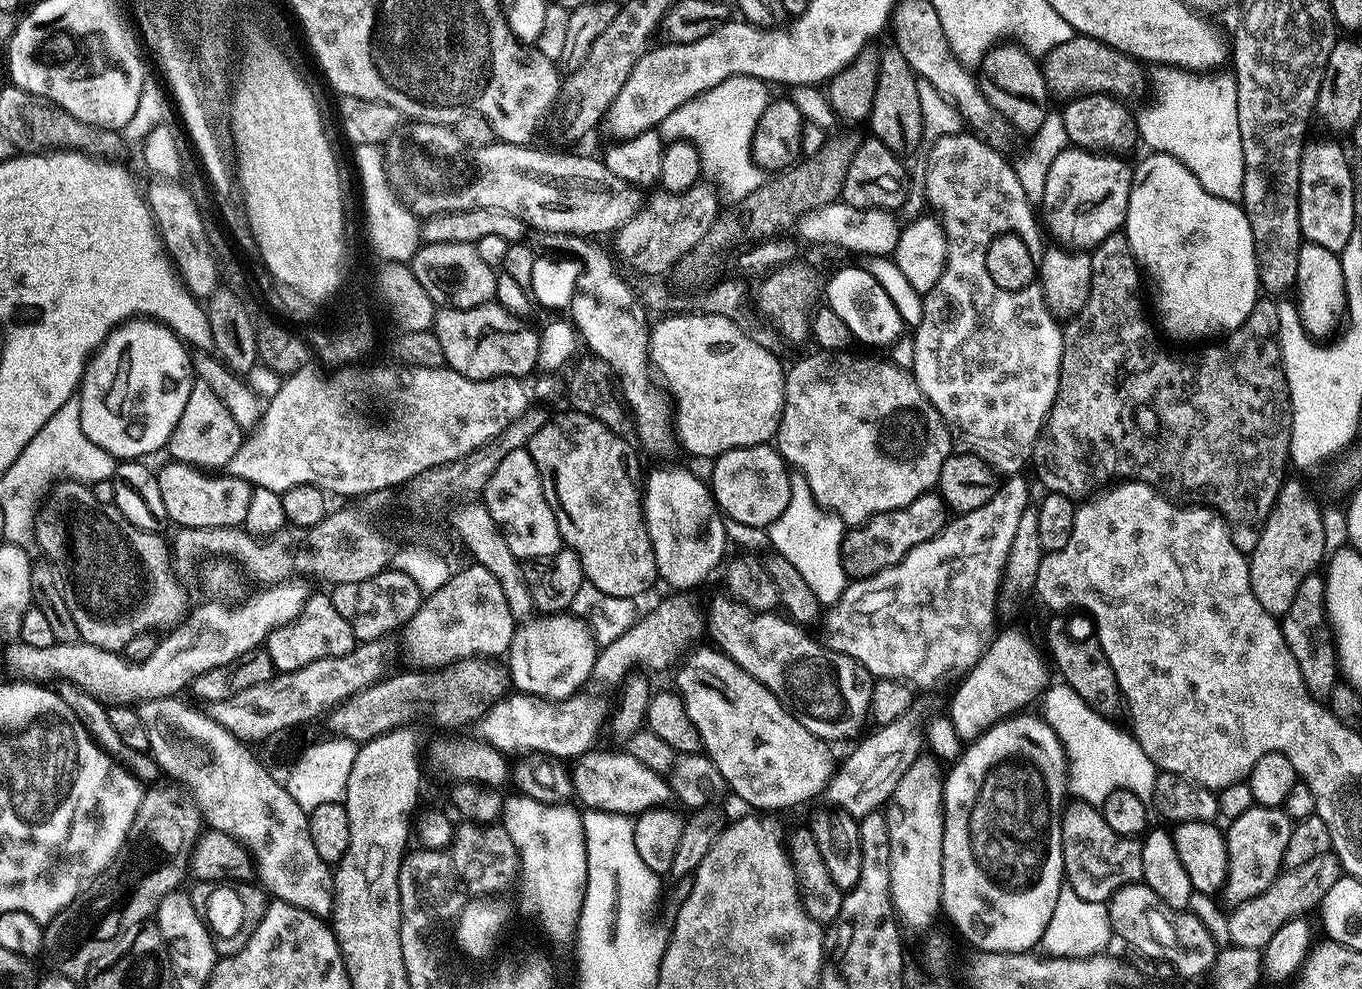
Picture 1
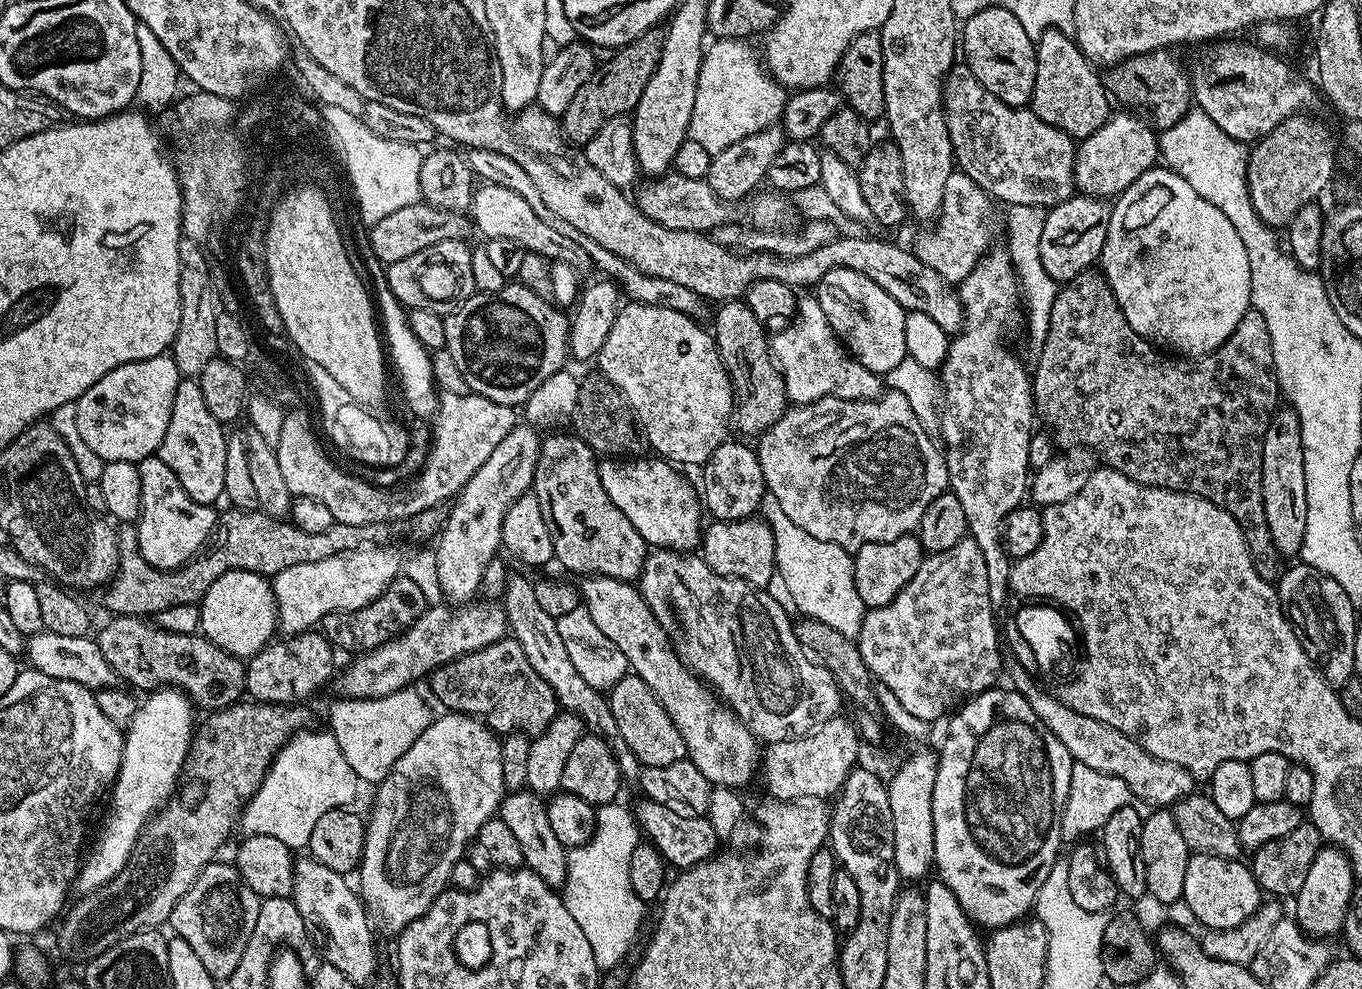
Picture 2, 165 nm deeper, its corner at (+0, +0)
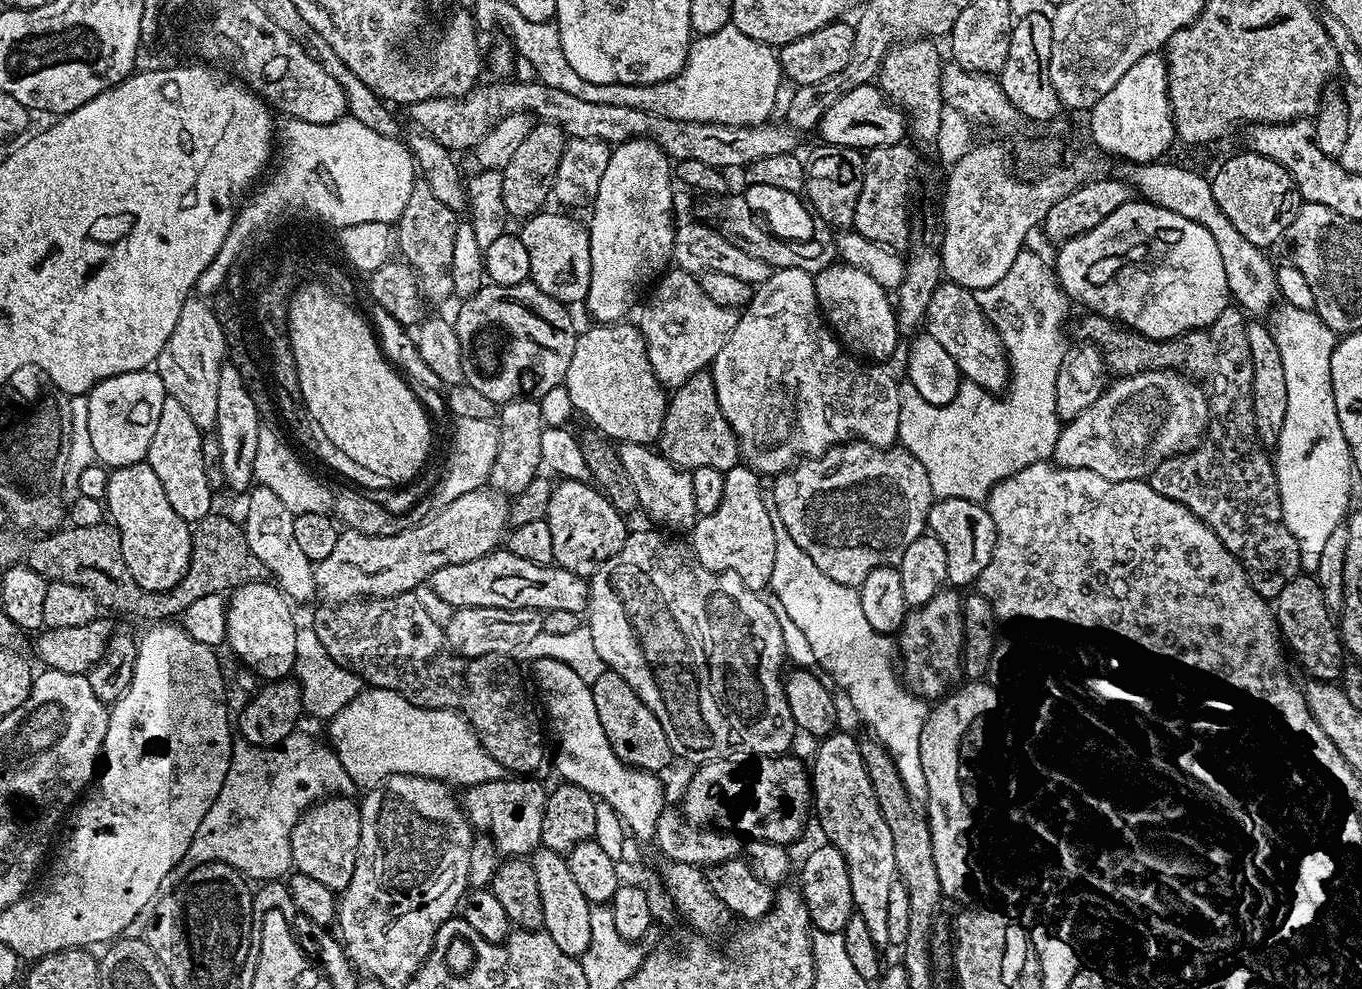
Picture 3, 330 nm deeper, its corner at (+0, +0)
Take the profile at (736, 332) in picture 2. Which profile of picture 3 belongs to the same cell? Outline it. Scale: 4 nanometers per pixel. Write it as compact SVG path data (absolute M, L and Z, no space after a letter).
M711 371L694 374L680 389L673 391L656 446L659 453L673 465L689 472L710 466L711 469L726 473L739 465L739 444L717 406Z

